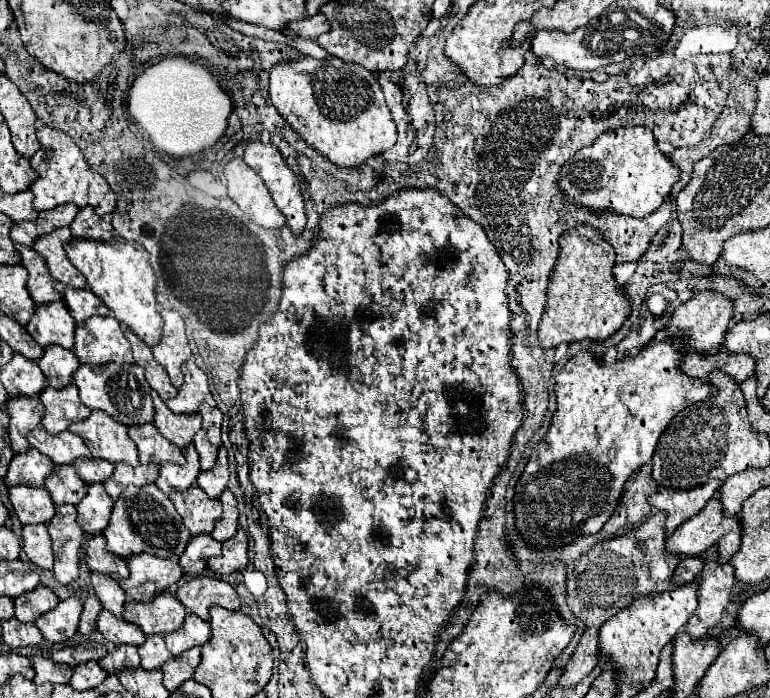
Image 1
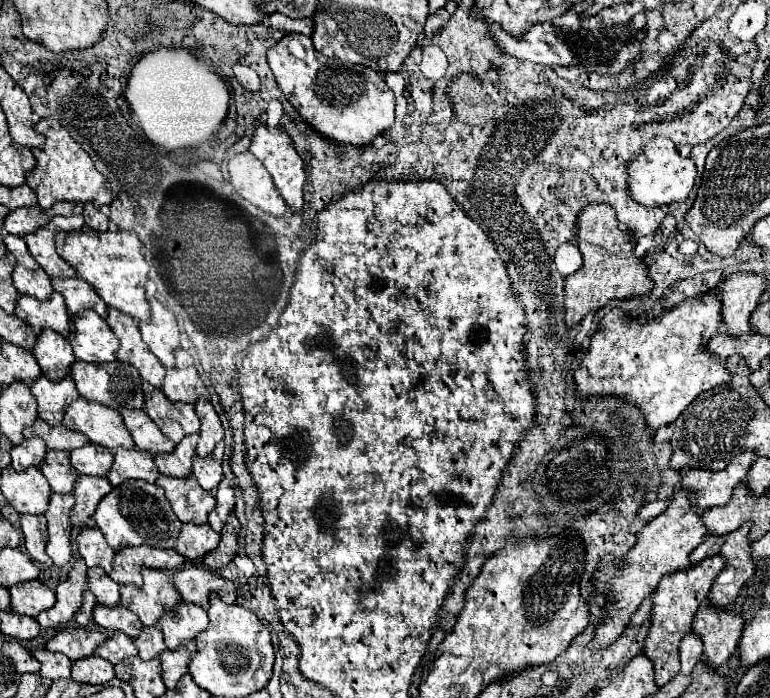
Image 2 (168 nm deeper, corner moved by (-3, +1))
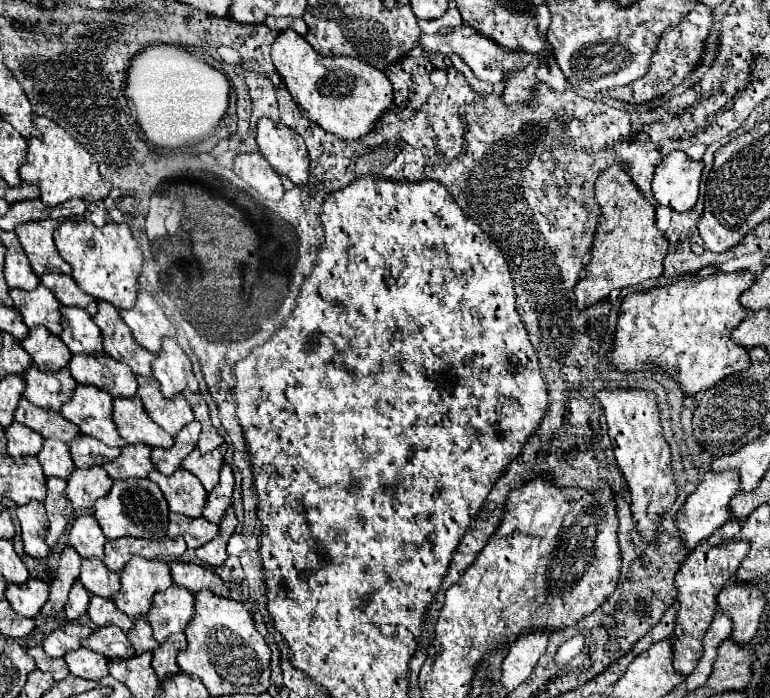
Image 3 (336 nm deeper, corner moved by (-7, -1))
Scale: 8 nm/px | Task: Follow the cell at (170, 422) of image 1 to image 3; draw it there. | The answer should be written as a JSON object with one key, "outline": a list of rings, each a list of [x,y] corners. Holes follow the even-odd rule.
{"outline":[[[136,376],[136,380],[138,380],[138,396],[148,416],[158,426],[162,426],[170,436],[176,436],[180,428],[184,428],[194,420],[192,406],[184,396],[176,396],[174,400],[168,400],[162,396],[160,384],[156,384],[156,378]]]}

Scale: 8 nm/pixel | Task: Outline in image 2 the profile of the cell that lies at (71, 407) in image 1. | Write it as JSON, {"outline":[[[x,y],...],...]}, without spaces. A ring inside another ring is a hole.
{"outline":[[[40,376],[32,382],[30,392],[36,398],[38,416],[52,426],[62,422],[66,406],[78,398],[78,390],[70,376],[58,382],[52,382],[46,376]]]}

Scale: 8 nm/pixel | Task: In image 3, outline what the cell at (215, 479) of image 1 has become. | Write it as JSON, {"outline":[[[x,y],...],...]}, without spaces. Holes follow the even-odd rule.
{"outline":[[[220,444],[218,448],[214,448],[212,452],[206,452],[206,454],[200,454],[198,448],[194,448],[184,460],[182,460],[182,466],[192,472],[200,482],[202,486],[206,488],[206,492],[210,492],[214,486],[216,486],[216,480],[218,480],[218,474],[220,474],[220,468],[224,464],[224,454],[228,450],[228,444]]]}

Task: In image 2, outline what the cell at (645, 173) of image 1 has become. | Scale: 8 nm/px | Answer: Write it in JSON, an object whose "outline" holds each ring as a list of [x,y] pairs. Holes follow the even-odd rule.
{"outline":[[[654,138],[628,166],[628,190],[630,196],[644,206],[664,206],[674,202],[686,202],[696,180],[696,164],[690,158],[682,158],[676,146],[666,138]]]}

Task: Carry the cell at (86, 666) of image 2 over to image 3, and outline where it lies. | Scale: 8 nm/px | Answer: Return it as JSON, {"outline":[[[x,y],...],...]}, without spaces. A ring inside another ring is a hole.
{"outline":[[[78,648],[64,656],[70,674],[86,678],[86,680],[102,680],[108,676],[108,658],[100,656],[98,652],[92,652],[88,648]]]}

